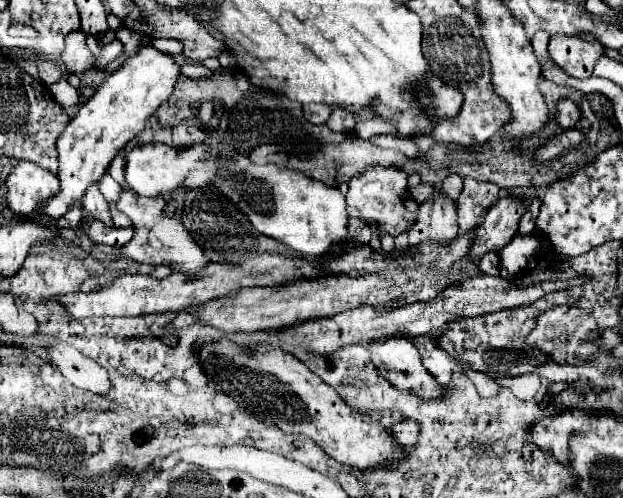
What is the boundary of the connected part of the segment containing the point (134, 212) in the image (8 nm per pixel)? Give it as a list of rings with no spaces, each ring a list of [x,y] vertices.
[[[123,189],[117,199],[117,209],[125,213],[135,229],[133,238],[123,247],[123,253],[135,261],[147,263],[147,265],[171,265],[177,273],[197,273],[201,271],[209,261],[203,257],[201,247],[193,241],[189,231],[183,227],[181,219],[175,215],[165,213],[167,201],[163,197],[141,197],[137,193],[131,193],[129,189]]]

